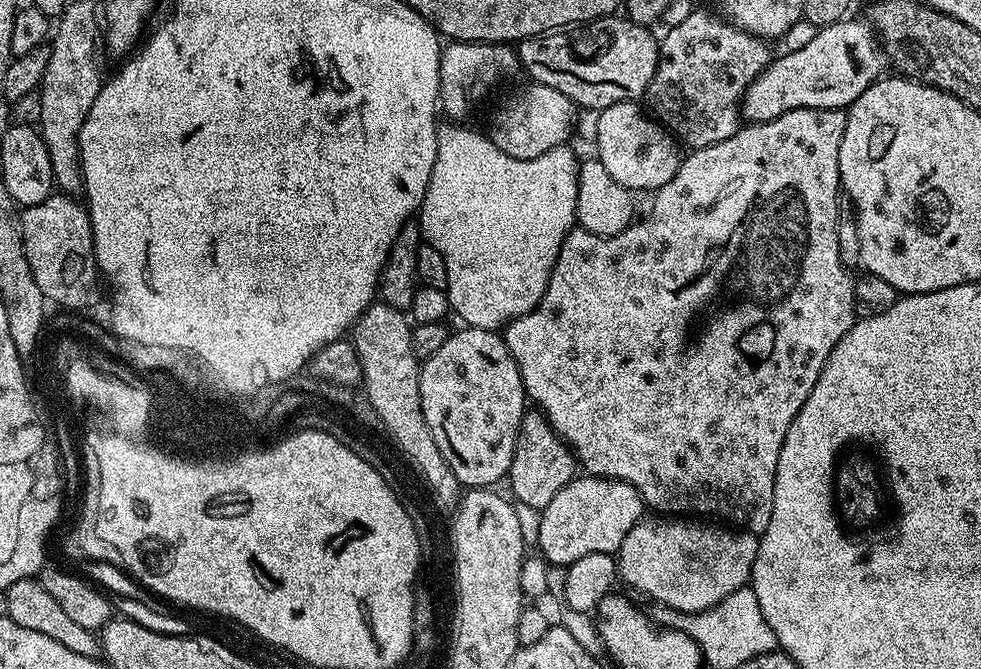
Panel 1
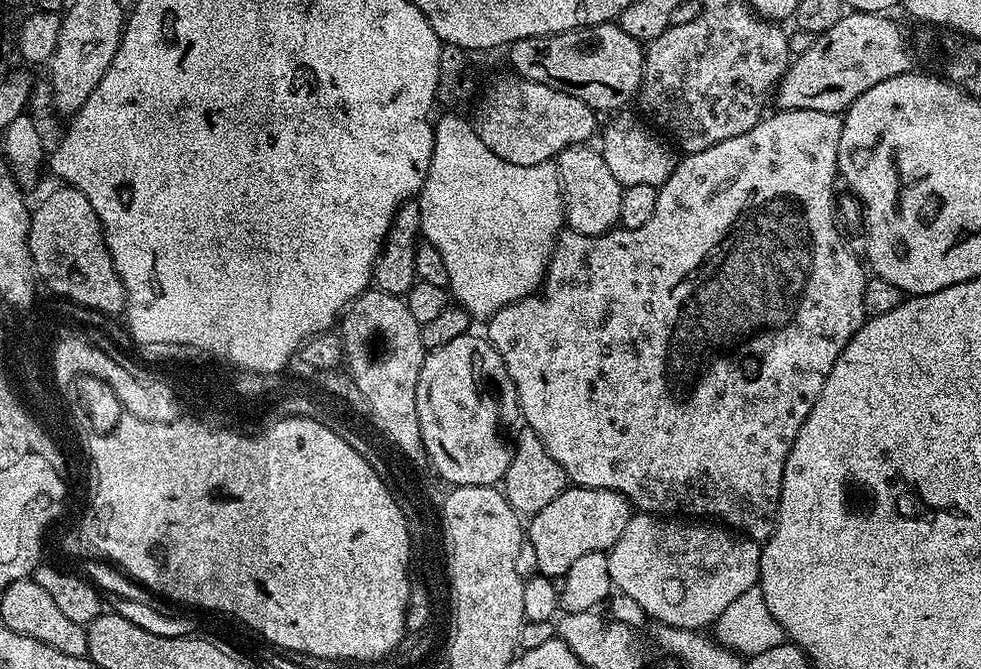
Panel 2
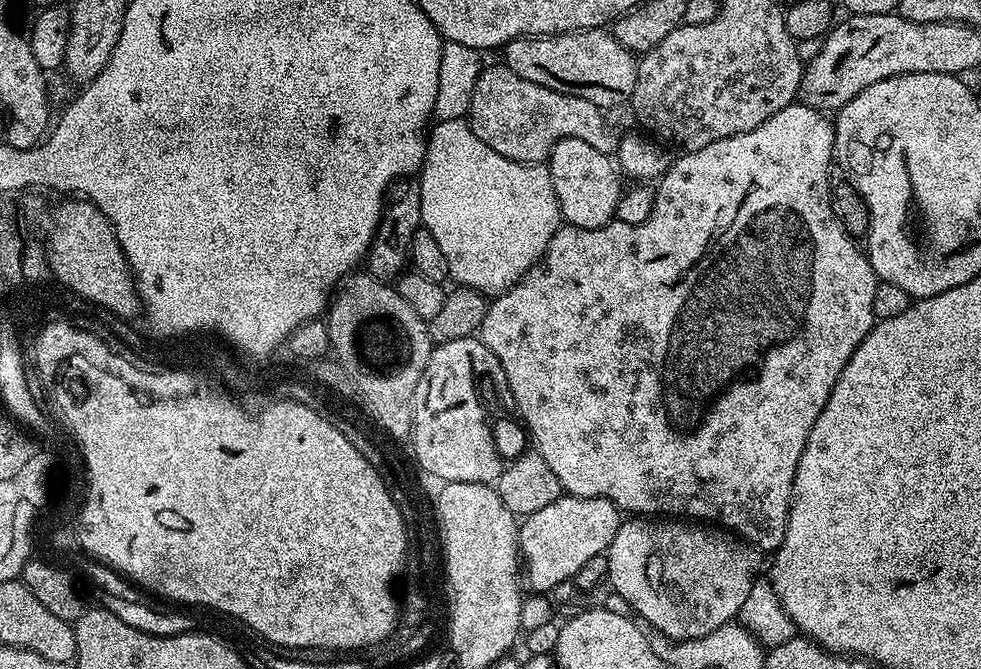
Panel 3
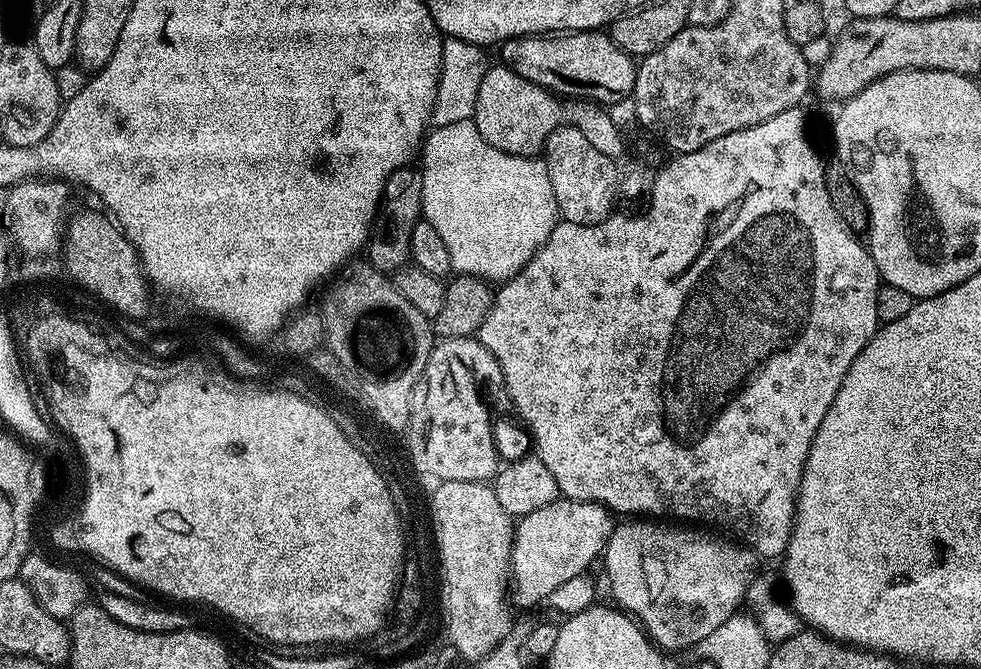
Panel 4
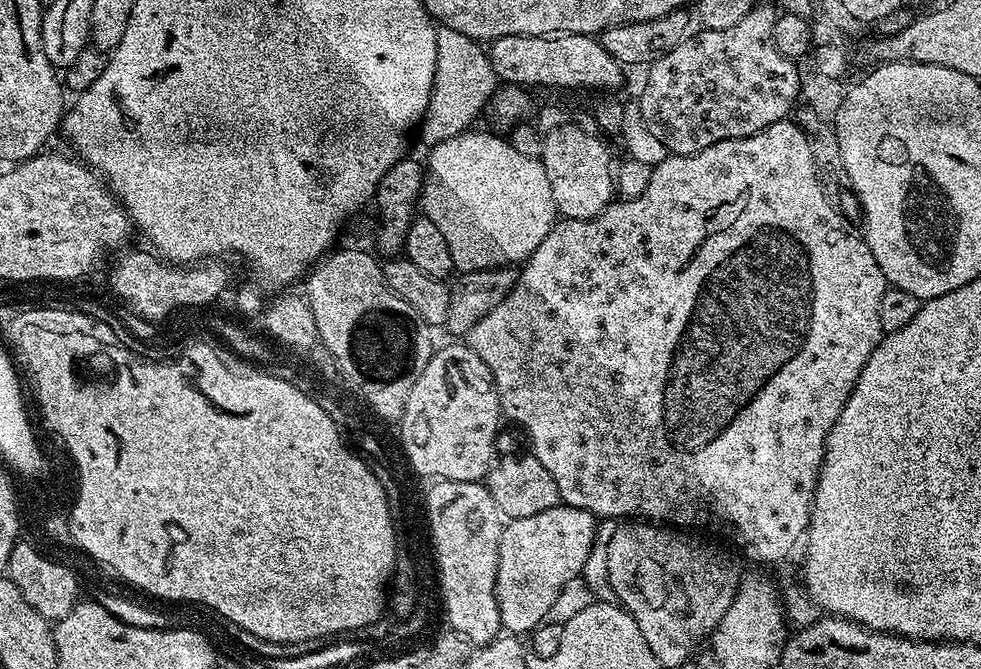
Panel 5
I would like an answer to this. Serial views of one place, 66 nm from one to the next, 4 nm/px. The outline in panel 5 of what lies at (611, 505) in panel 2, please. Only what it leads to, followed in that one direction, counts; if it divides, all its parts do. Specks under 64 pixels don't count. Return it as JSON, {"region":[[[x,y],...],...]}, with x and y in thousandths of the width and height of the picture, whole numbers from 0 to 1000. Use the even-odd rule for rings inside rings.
{"region":[[[570,752],[540,774],[518,777],[508,816],[506,898],[510,931],[518,948],[538,948],[556,931],[559,909],[582,865],[594,857],[607,813],[609,773],[597,762]]]}

